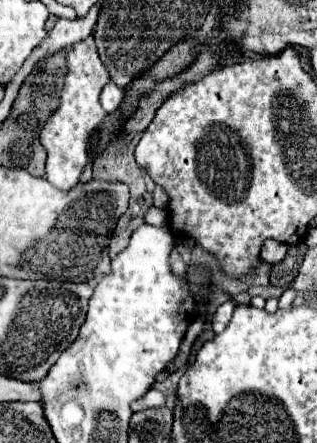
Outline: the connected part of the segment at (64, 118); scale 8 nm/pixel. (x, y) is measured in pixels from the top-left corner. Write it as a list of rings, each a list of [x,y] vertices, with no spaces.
[[[81,41],[71,45],[65,51],[65,61],[67,61],[67,71],[65,71],[65,81],[63,81],[63,91],[61,91],[61,105],[57,111],[47,119],[43,131],[41,131],[41,145],[47,151],[47,181],[55,185],[57,189],[69,191],[79,183],[79,177],[89,161],[87,147],[89,147],[89,137],[91,133],[105,121],[107,113],[99,103],[101,89],[105,83],[111,81],[105,65],[101,63],[97,49],[91,41]]]

